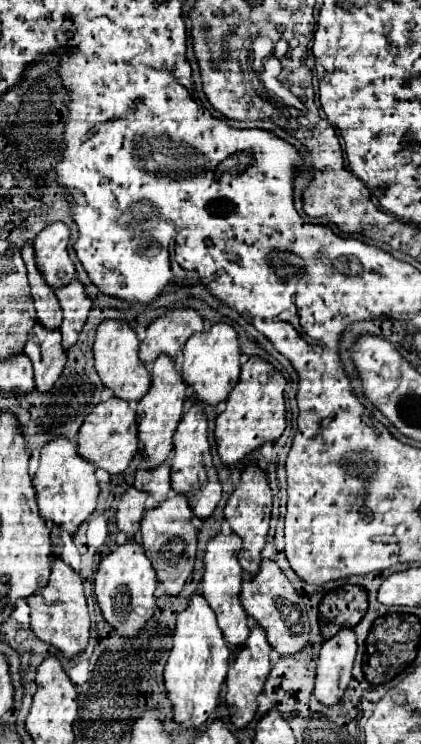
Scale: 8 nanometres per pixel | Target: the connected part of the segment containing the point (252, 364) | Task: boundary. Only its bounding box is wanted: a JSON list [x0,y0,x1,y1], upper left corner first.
[215,356,285,468]

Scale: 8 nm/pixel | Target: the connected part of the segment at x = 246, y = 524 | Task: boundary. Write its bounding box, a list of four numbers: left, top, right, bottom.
[225,466,271,580]

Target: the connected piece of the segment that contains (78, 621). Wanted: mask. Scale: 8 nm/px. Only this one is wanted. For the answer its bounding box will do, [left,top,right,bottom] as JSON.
[27,558,89,658]

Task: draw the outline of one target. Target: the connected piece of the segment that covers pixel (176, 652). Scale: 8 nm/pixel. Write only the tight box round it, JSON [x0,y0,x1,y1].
[165,596,229,728]

